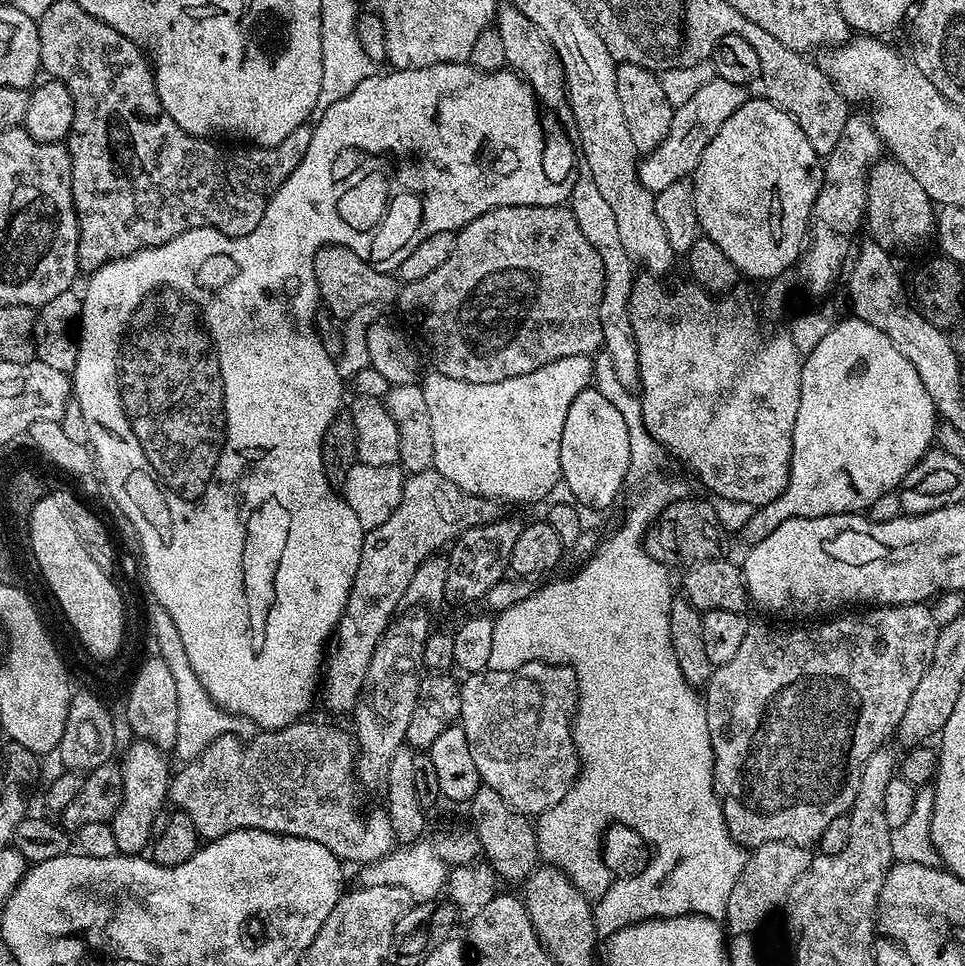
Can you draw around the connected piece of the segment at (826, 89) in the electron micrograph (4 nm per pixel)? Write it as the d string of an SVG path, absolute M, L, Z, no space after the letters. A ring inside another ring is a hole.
M745 23L742 35L754 50L758 50L758 62L760 63L759 83L768 87L766 98L771 104L777 104L798 126L802 126L802 134L814 146L816 153L821 158L830 154L838 143L838 138L846 130L846 122L850 115L850 105L842 98L842 94L832 85L815 59L809 58L805 53L790 50L790 46L782 46L778 38L766 34L762 26Z

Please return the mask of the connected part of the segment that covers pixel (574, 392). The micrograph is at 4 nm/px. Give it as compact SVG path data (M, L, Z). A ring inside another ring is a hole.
M587 356L558 358L558 362L550 362L530 374L489 384L446 378L446 374L435 370L429 373L428 377L423 377L422 387L426 394L426 406L430 410L430 431L434 437L432 468L471 496L486 496L497 502L514 500L518 504L546 501L554 484L562 480L562 426L566 426L570 402L574 402L574 398L578 398L578 394L593 383L593 361Z

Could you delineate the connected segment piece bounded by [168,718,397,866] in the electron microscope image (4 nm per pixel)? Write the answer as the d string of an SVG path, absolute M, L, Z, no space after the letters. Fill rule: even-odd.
M301 718L295 724L288 724L284 728L273 728L271 730L260 730L255 734L249 744L243 744L239 740L239 735L229 734L220 736L214 742L210 742L210 746L206 746L206 750L202 750L202 754L198 754L198 758L187 761L183 765L184 768L180 773L171 777L168 785L168 795L171 803L176 803L175 807L181 812L185 812L190 818L190 822L194 822L196 833L205 841L217 840L220 836L225 836L227 832L233 832L239 828L257 828L258 830L266 830L267 832L276 832L279 836L293 836L294 838L310 838L310 842L322 842L322 846L326 846L326 850L330 850L342 862L349 865L363 866L372 864L376 860L393 851L394 845L397 843L396 833L392 830L392 823L388 817L387 811L383 807L376 808L369 816L364 816L364 812L360 809L360 796L356 793L358 789L358 781L356 779L356 745L354 736L351 731L343 732L340 728L335 728L332 724L311 724L311 719Z

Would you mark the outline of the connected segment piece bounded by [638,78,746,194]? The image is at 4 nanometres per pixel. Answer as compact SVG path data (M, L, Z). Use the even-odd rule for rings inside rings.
M715 78L695 91L685 105L677 107L672 113L670 134L666 134L662 146L647 153L639 161L638 171L642 186L646 186L646 190L655 194L666 190L666 186L671 186L673 182L691 177L702 158L702 150L706 150L706 146L710 146L714 134L718 134L718 130L722 130L726 118L730 118L730 114L734 114L734 110L738 110L738 106L744 104L746 99L744 92L746 92L746 88L743 84Z

